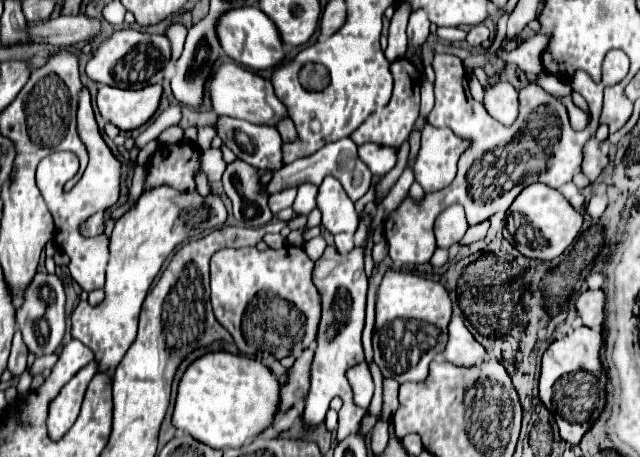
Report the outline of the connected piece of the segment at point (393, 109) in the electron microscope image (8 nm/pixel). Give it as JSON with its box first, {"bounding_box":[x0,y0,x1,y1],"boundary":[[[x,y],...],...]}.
{"bounding_box":[351,60,419,148],"boundary":[[[395,60],[391,64],[391,74],[395,78],[395,88],[393,88],[393,96],[389,100],[389,104],[377,112],[373,112],[353,134],[351,140],[361,146],[365,142],[375,142],[381,146],[393,146],[399,148],[405,138],[411,134],[411,128],[419,116],[419,86],[415,86],[415,80],[411,76],[411,72],[407,70],[407,66],[403,64],[403,60]]]}

